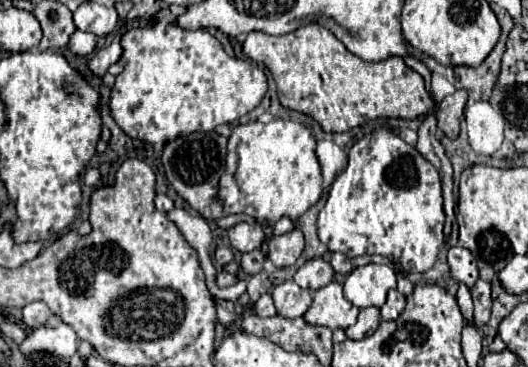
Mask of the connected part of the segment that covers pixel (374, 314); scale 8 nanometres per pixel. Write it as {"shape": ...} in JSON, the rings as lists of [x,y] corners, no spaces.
{"shape":[[[366,307],[360,311],[358,321],[346,329],[348,339],[364,339],[366,335],[374,333],[380,323],[380,309],[378,307]]]}

